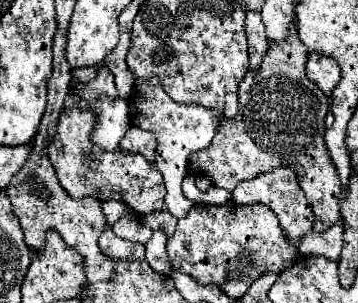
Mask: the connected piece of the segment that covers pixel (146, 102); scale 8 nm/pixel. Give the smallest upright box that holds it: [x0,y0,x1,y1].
[128,79,226,219]

